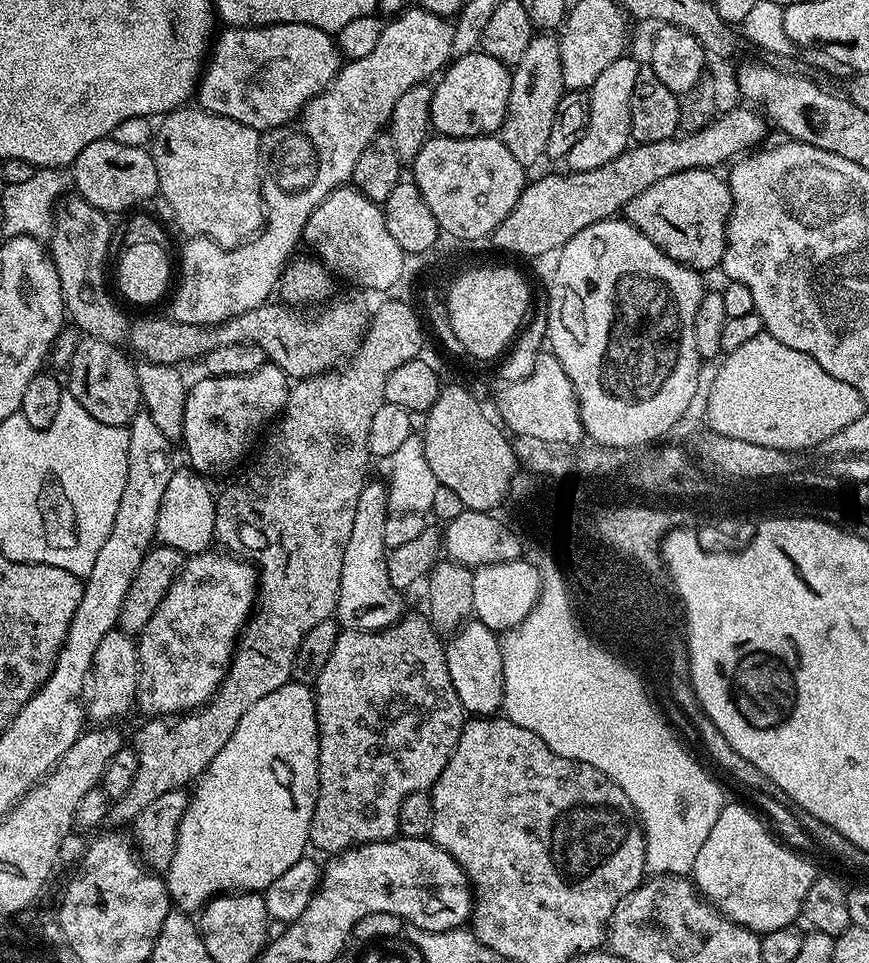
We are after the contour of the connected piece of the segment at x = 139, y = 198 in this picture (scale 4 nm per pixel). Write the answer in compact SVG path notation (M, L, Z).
M111 138L90 142L90 146L86 146L86 150L82 150L70 165L70 177L80 199L90 202L90 206L105 214L139 209L136 208L139 204L146 203L152 195L155 197L160 190L158 170L154 170L151 151L122 146Z

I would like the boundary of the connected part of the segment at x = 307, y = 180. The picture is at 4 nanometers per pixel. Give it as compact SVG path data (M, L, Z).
M419 6L409 7L385 23L382 38L378 38L378 46L374 46L374 54L366 54L366 58L361 60L347 61L333 80L324 86L323 92L314 96L305 106L297 119L291 124L269 128L263 133L260 141L260 193L264 199L264 227L252 239L245 240L236 248L223 248L205 236L185 239L180 260L178 256L180 289L176 297L175 292L171 297L171 319L211 326L238 314L246 314L246 310L254 310L259 304L269 303L271 296L268 295L277 291L282 273L293 259L292 251L296 243L301 243L304 227L312 211L336 188L345 187L351 181L354 166L358 166L358 157L376 136L385 131L398 98L402 98L410 86L431 81L448 67L454 56L453 25L452 20L438 18Z

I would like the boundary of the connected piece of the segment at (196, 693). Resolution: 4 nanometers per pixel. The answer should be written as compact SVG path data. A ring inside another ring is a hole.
M224 550L189 555L154 618L136 640L140 677L136 704L152 718L175 718L204 707L232 664L236 645L258 603L258 572L247 559Z

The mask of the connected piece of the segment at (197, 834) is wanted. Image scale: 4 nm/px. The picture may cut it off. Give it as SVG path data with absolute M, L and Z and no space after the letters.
M295 682L283 684L278 690L266 694L266 698L258 698L258 702L254 702L254 706L250 706L250 710L246 710L246 714L242 714L234 734L230 734L230 742L226 742L226 746L222 746L222 750L218 750L214 762L210 762L210 766L200 775L200 779L195 781L190 792L188 809L186 814L182 814L182 822L178 826L178 838L174 846L174 856L170 858L170 866L166 873L166 883L171 903L179 911L196 914L203 909L204 905L213 896L234 892L263 893L264 889L270 886L276 878L281 877L282 874L286 873L286 870L289 870L290 866L294 866L296 862L306 856L304 847L307 849L310 844L308 831L310 830L310 822L314 818L314 806L318 798L319 781L316 697L313 689L307 684L297 684Z

